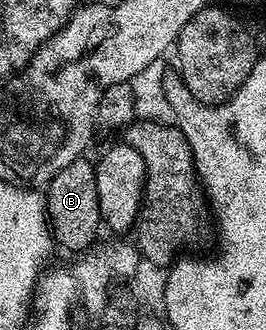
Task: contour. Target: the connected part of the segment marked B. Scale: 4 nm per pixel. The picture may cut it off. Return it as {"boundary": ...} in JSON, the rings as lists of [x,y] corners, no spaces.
{"boundary":[[[83,158],[64,166],[64,170],[60,170],[60,174],[56,174],[56,178],[52,178],[44,188],[50,235],[59,249],[67,248],[73,254],[81,254],[93,248],[99,239],[98,228],[103,227],[100,198],[96,194],[94,164],[88,160]]]}

